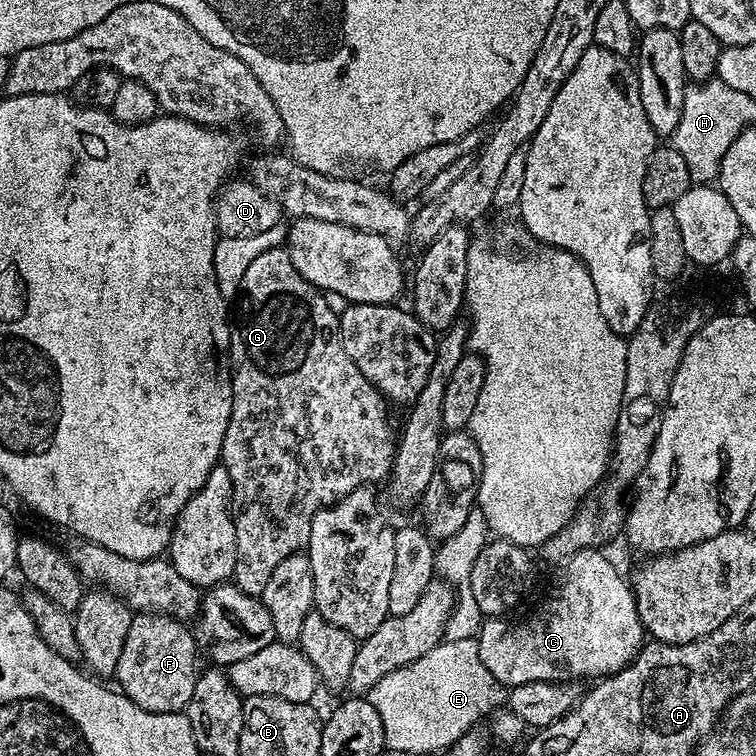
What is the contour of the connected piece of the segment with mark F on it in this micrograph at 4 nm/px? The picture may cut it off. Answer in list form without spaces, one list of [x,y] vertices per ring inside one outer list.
[[[141,612],[133,615],[130,622],[130,634],[126,634],[126,646],[122,646],[122,658],[118,658],[114,680],[115,683],[120,683],[117,684],[119,691],[142,710],[154,714],[184,712],[190,702],[190,694],[194,694],[194,682],[198,675],[196,656],[198,657],[196,637],[187,623],[169,616],[160,616],[156,612]]]

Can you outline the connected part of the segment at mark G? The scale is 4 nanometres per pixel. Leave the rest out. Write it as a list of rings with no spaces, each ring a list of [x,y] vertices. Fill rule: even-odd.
[[[287,247],[268,248],[260,252],[244,268],[238,279],[238,299],[234,304],[234,319],[231,321],[230,342],[228,343],[228,362],[232,373],[232,409],[230,422],[226,426],[226,434],[222,438],[222,450],[219,463],[224,465],[226,474],[230,474],[232,487],[232,521],[234,522],[234,538],[238,546],[236,565],[232,580],[238,590],[251,596],[260,596],[266,590],[266,581],[270,574],[286,558],[303,553],[310,542],[310,526],[314,514],[329,508],[355,488],[375,485],[375,480],[383,481],[392,471],[392,459],[396,457],[397,433],[392,432],[392,420],[388,417],[389,401],[373,386],[370,381],[350,362],[350,354],[342,350],[340,341],[340,318],[337,309],[328,305],[329,297],[315,288],[298,270],[294,270],[294,262],[290,262]]]

